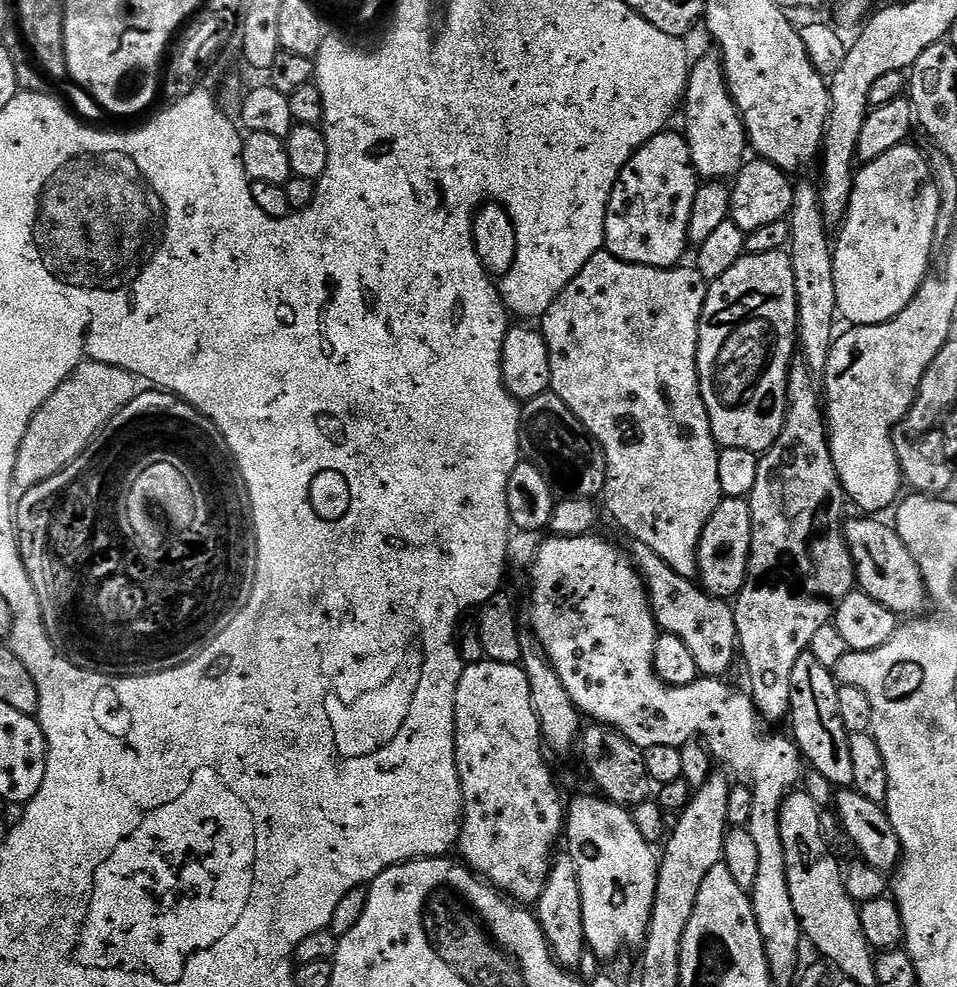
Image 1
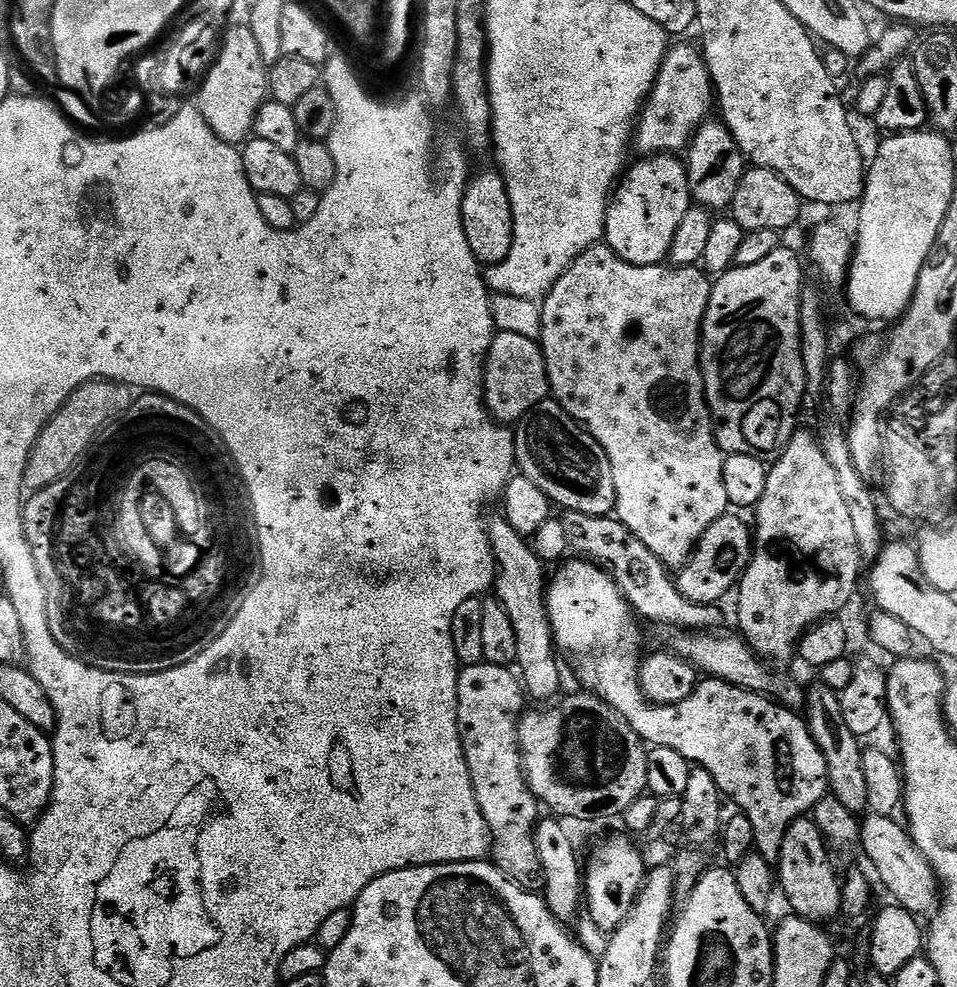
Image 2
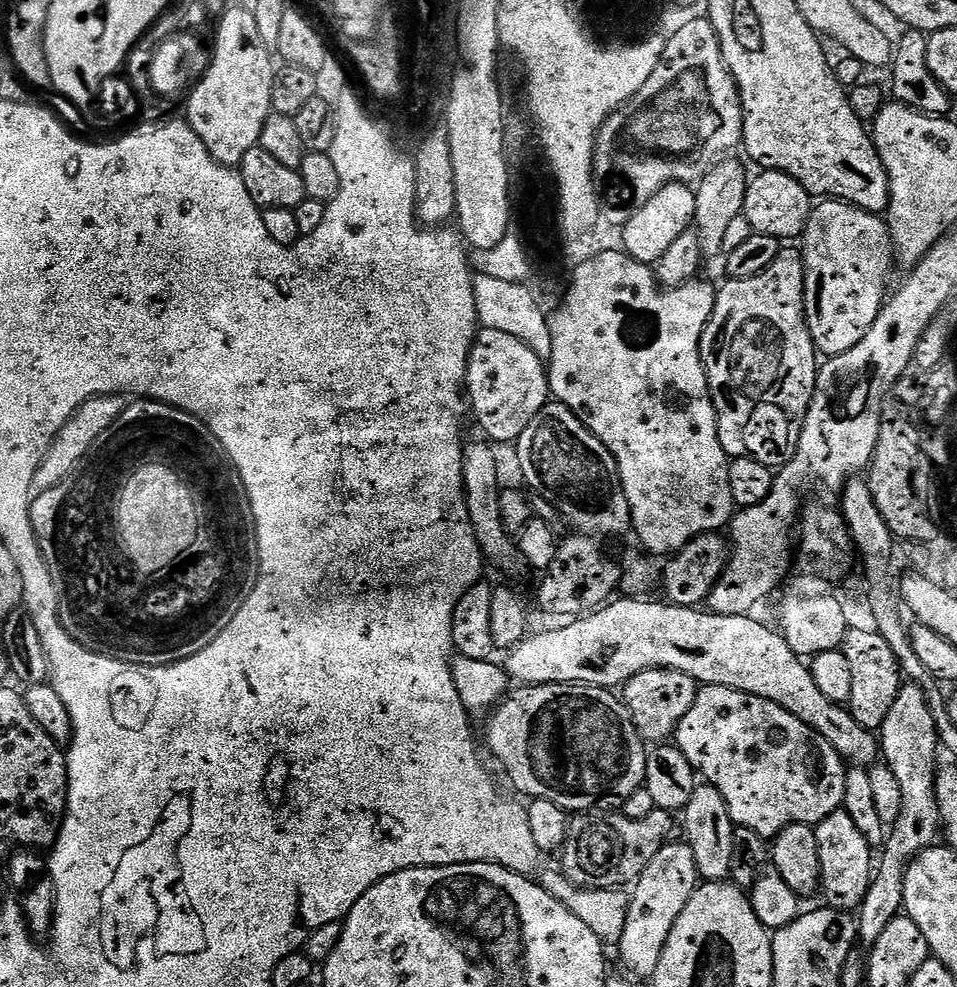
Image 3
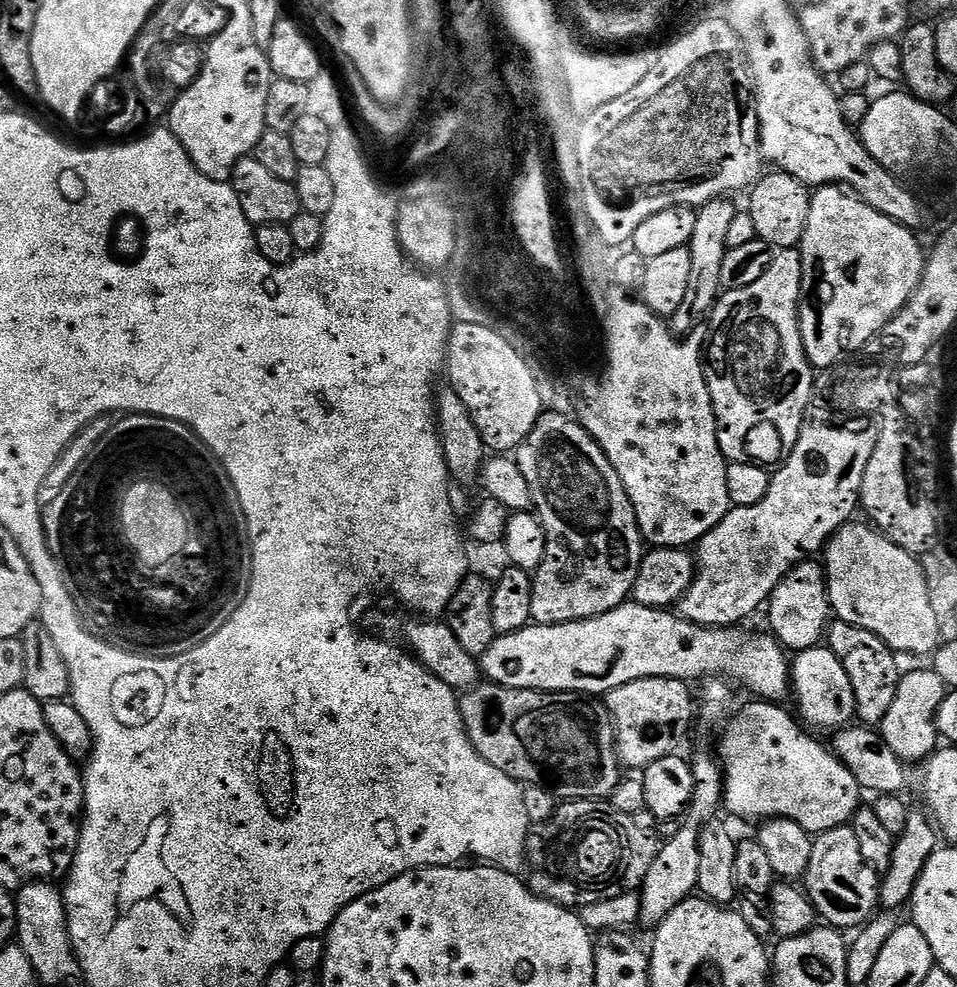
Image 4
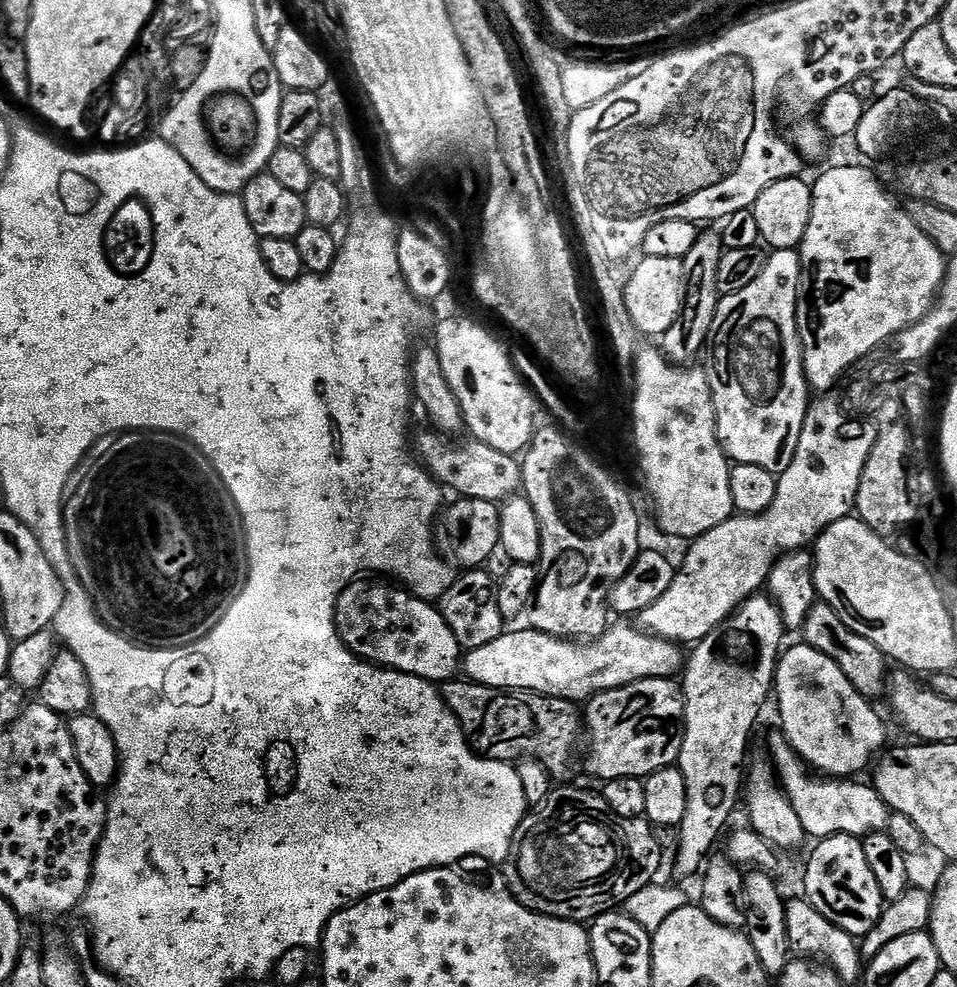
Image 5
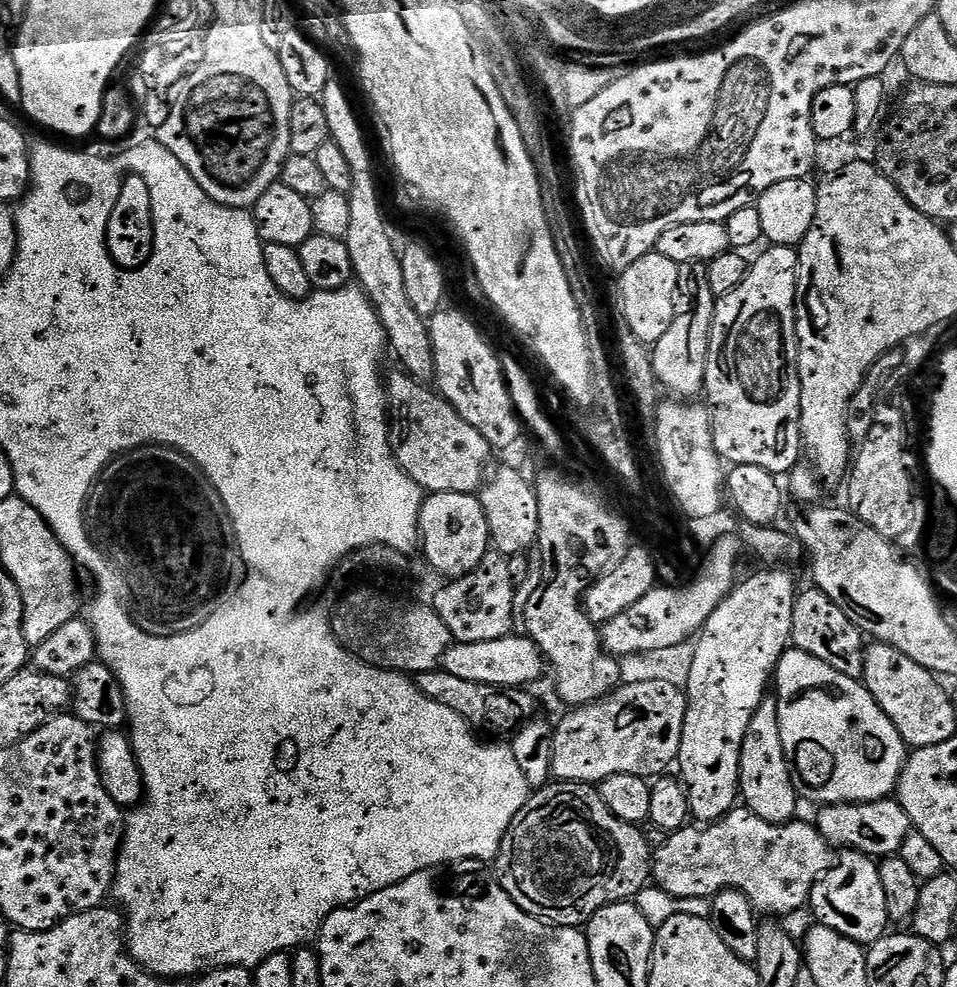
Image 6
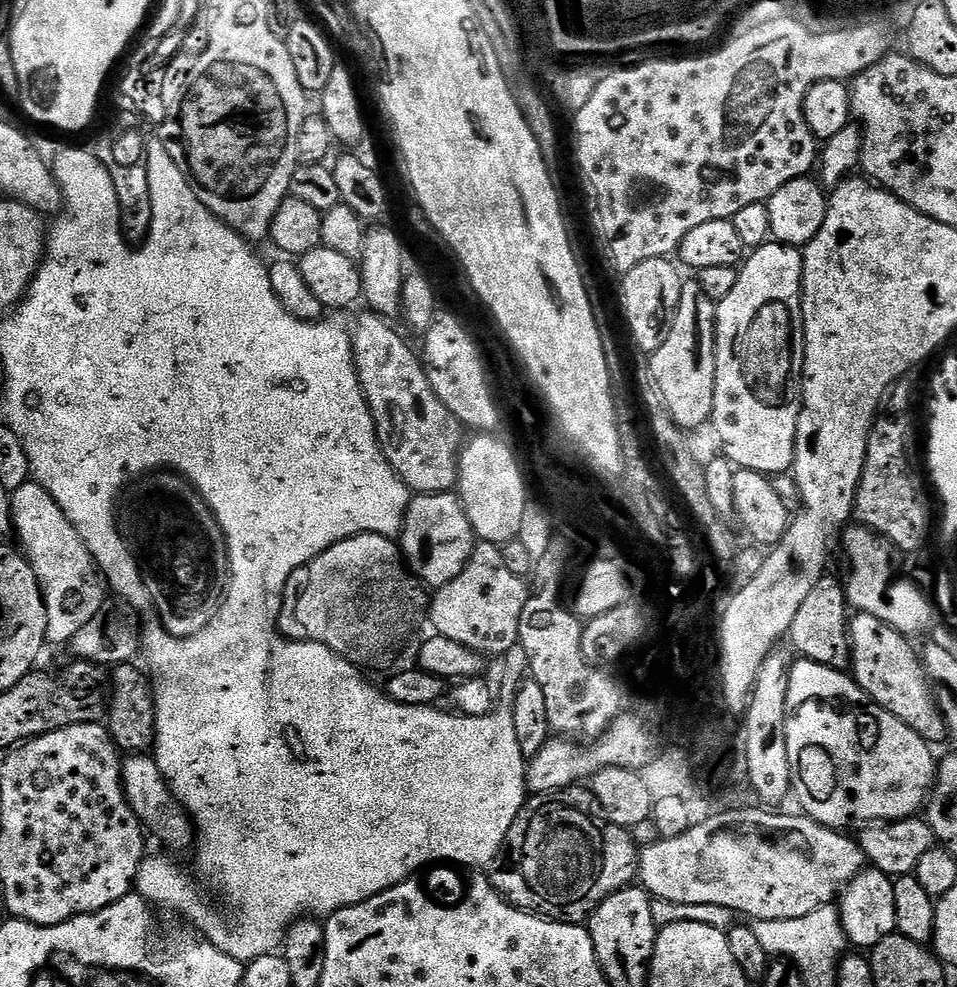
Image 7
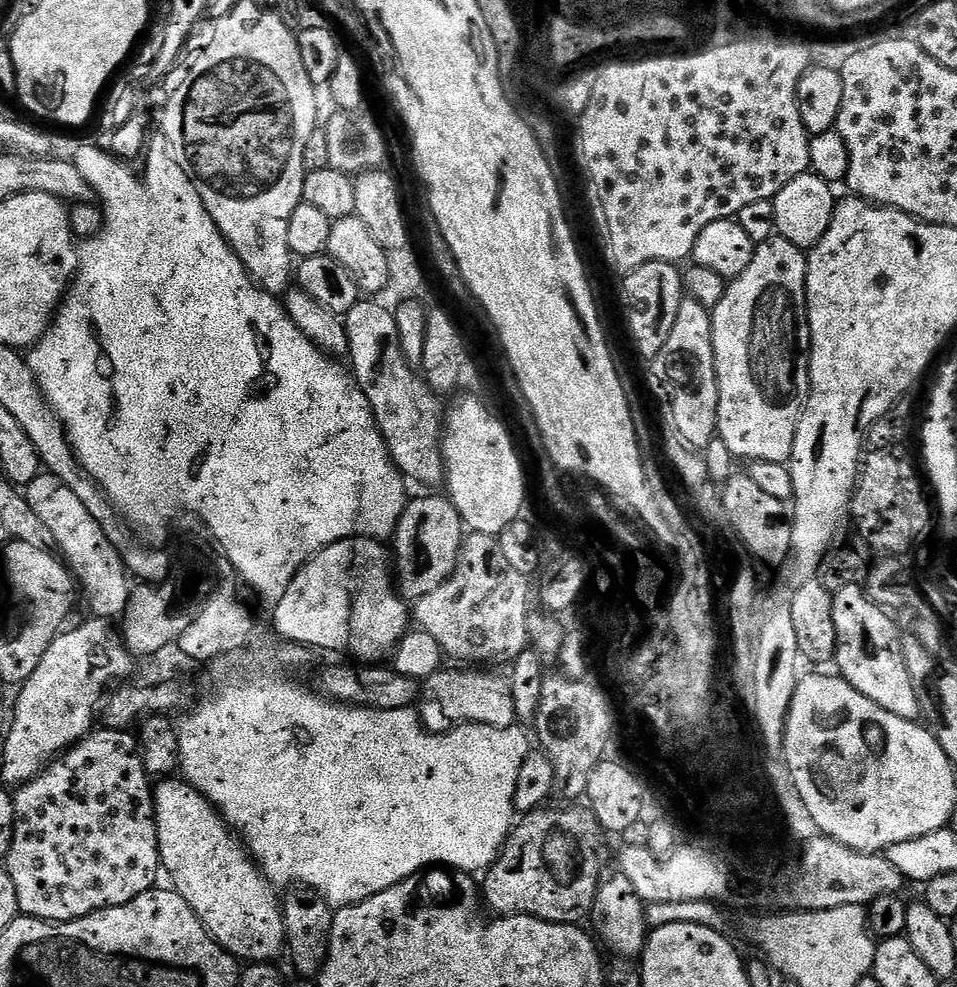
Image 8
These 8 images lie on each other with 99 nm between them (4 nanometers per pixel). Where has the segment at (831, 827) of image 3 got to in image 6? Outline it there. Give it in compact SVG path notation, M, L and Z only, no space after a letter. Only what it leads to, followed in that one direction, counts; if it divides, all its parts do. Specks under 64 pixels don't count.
M845 849L829 873L815 884L808 904L817 923L838 930L844 937L865 946L871 946L887 935L890 926L880 867L875 859L852 849Z

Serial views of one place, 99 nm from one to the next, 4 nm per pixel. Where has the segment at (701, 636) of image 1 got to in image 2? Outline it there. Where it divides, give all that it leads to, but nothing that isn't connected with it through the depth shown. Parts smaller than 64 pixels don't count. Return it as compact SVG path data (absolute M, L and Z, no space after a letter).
M563 509L559 520L566 532L569 549L609 572L620 592L641 619L644 617L660 624L670 624L678 630L717 629L715 627L720 622L721 609L717 605L692 603L684 598L664 563L616 517L592 516Z

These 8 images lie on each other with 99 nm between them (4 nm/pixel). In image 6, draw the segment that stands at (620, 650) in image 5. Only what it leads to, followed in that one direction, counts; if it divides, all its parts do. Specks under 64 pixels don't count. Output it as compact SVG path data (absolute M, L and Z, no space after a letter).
M509 634L494 642L476 642L474 644L453 643L442 661L443 671L454 674L466 682L478 682L505 690L520 690L524 684L532 684L543 672L546 672L544 655L527 635Z

